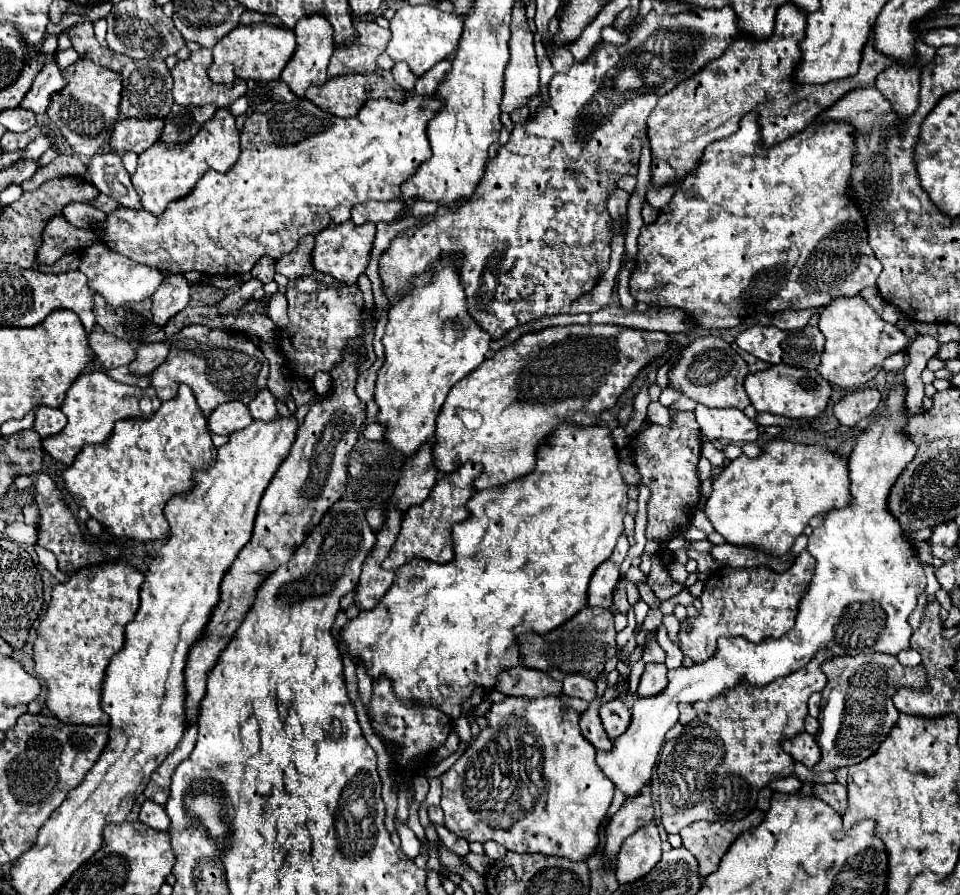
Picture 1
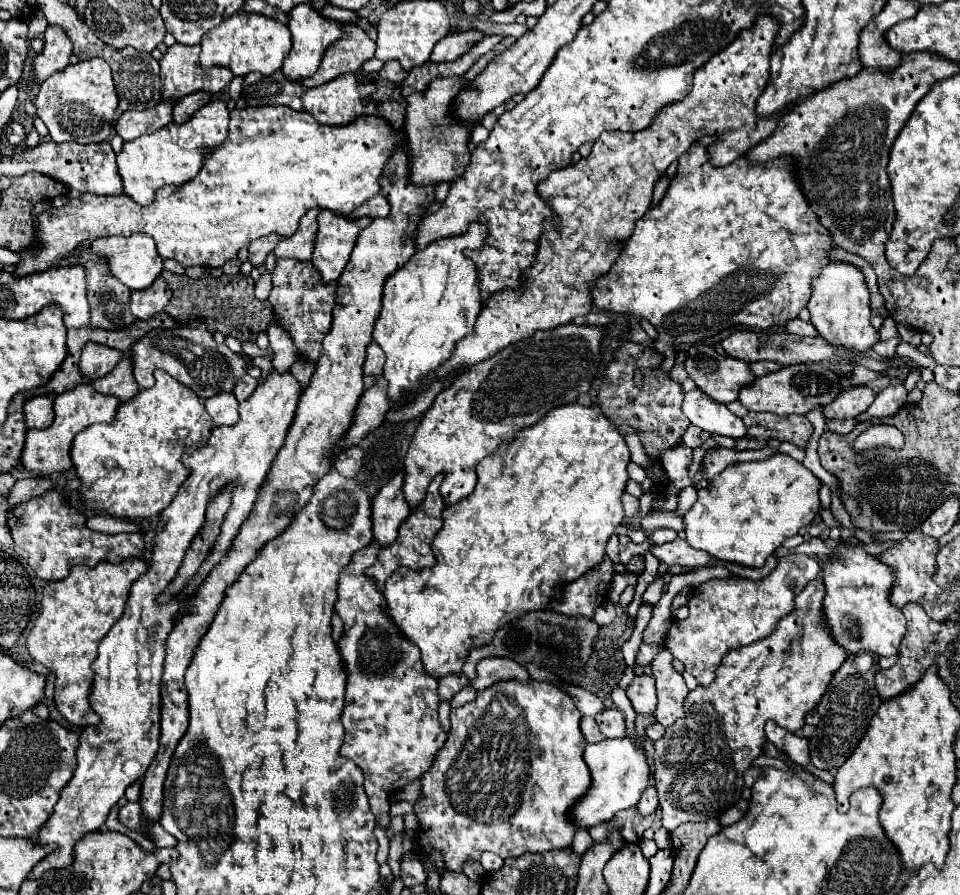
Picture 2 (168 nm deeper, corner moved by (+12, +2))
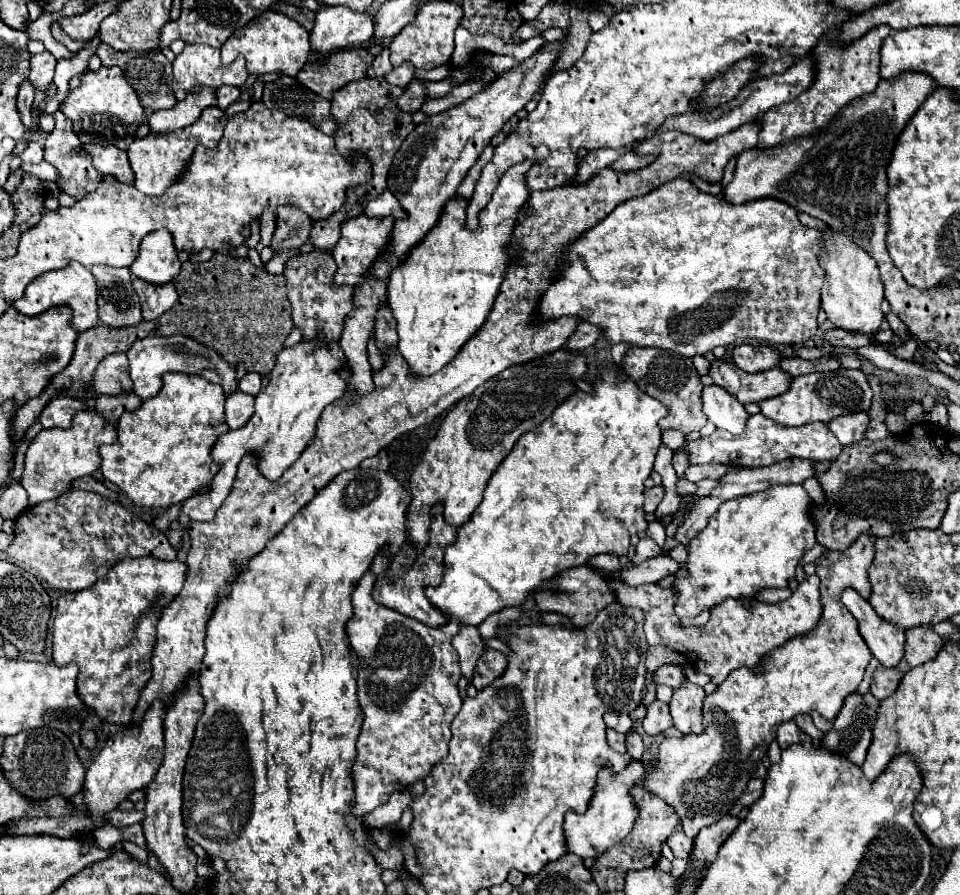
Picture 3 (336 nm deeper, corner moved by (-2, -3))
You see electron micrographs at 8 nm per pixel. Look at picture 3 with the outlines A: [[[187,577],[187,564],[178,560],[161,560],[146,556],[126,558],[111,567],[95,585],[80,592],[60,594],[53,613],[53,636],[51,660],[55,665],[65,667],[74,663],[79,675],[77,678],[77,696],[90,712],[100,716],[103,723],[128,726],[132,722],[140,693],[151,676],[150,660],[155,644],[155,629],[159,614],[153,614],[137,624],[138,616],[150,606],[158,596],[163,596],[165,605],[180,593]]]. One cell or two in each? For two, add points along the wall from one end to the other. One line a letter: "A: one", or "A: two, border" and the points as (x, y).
A: one

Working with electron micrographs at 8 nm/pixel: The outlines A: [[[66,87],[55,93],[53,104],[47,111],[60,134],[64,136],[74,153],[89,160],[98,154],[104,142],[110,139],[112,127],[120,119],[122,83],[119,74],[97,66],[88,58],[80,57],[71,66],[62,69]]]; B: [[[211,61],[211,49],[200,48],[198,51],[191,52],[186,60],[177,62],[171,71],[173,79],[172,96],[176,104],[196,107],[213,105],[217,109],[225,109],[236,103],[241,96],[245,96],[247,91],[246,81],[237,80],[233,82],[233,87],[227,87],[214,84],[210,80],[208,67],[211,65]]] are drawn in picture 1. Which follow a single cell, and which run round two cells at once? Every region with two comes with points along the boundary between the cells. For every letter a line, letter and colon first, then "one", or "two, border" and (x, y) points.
A: one
B: one

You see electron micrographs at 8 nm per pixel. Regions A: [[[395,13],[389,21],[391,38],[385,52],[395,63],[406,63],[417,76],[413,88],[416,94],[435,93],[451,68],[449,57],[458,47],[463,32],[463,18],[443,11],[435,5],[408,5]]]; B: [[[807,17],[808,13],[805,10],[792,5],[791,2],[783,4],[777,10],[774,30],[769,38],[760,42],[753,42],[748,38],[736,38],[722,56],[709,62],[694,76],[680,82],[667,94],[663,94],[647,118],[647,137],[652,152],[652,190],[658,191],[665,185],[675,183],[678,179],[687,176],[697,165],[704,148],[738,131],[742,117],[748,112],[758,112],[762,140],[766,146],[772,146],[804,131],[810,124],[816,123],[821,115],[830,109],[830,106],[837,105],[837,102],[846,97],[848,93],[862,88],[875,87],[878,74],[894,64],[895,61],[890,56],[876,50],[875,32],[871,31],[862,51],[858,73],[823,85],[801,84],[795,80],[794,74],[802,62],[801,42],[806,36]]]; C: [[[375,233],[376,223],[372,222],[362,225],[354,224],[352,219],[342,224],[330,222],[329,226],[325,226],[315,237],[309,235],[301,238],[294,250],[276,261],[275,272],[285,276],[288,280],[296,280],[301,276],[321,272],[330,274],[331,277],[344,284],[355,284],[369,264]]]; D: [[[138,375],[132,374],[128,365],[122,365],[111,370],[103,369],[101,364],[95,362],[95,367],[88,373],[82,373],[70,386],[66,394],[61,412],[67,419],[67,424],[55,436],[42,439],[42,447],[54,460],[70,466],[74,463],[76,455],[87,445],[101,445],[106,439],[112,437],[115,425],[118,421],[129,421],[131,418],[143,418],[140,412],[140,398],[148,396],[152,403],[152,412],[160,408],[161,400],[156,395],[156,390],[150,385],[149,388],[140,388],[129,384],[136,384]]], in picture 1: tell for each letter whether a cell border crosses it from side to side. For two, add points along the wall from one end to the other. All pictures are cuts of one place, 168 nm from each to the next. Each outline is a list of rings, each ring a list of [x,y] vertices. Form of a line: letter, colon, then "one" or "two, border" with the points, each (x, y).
A: two, border (448, 59), (438, 61), (417, 77)
B: one
C: two, border (315, 237), (313, 247), (310, 250), (310, 264), (315, 271)
D: two, border (105, 369), (114, 379), (128, 384)

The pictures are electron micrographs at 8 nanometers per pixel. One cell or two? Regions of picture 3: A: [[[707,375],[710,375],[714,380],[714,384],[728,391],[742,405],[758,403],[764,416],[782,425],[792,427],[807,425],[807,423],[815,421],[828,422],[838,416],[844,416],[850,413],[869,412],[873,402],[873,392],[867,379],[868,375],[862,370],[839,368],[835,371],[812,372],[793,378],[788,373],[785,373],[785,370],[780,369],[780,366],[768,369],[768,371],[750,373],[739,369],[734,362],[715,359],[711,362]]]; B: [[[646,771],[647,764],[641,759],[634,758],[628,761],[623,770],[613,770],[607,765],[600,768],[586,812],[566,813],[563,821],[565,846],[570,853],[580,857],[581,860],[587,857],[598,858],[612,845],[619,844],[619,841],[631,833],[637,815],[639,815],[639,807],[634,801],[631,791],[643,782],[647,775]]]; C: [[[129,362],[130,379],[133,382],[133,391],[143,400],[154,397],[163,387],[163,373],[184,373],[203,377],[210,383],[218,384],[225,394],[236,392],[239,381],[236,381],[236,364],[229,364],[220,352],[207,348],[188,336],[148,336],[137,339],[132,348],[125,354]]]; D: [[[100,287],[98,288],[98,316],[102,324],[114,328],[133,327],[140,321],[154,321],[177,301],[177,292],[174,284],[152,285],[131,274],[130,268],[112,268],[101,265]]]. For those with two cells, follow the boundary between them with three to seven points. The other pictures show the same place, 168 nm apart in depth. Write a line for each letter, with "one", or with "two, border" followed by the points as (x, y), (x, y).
A: two, border (793, 378), (785, 391), (757, 402)
B: one
C: one
D: two, border (132, 275), (130, 277), (132, 288), (139, 300), (140, 313), (143, 319)

